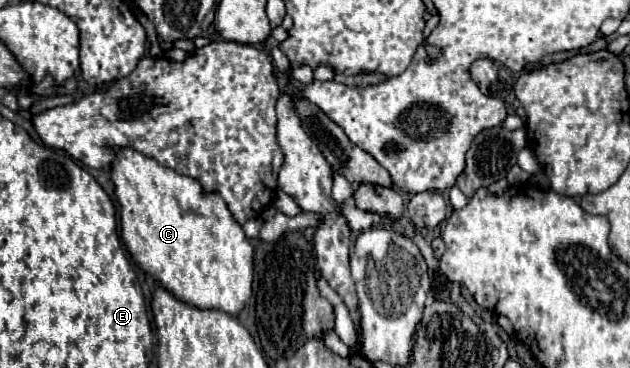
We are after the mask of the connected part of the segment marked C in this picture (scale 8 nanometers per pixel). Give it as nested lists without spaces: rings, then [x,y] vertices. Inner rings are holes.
[[[127,146],[115,148],[109,170],[121,212],[121,236],[135,262],[179,300],[197,308],[217,308],[239,314],[251,298],[253,246],[245,238],[241,224],[233,220],[225,200],[213,192],[205,194],[195,178],[181,176],[173,168],[165,168],[157,160]]]

